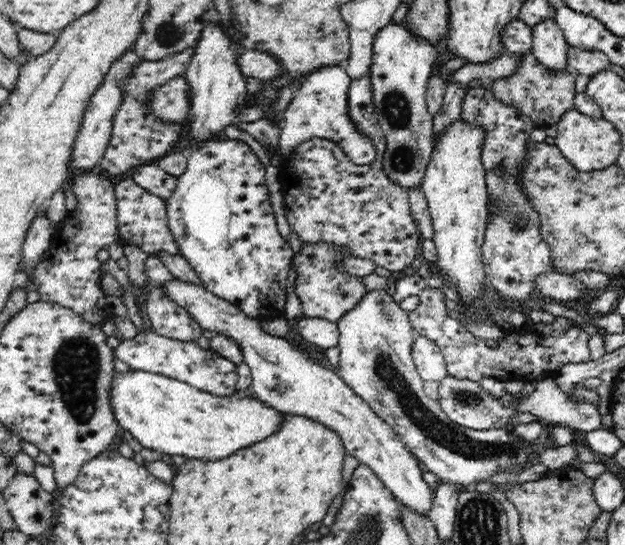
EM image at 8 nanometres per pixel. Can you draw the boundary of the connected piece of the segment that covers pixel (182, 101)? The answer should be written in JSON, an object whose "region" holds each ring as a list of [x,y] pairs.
{"region":[[[184,74],[172,78],[168,84],[158,87],[155,90],[154,97],[151,98],[151,113],[164,122],[187,122],[193,105],[189,102],[191,99],[191,88],[189,86],[186,74]]]}

